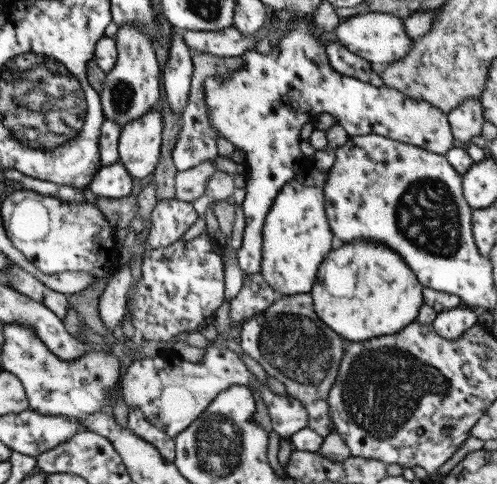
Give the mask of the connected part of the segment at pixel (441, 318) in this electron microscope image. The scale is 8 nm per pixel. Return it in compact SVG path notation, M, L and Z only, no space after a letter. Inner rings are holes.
M460 306L440 311L433 320L432 326L436 334L446 340L458 340L465 330L478 324L478 313L468 306Z

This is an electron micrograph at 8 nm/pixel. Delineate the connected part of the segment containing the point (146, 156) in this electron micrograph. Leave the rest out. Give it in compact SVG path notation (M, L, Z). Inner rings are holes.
M156 109L122 127L119 160L136 183L155 171L161 153L162 131L163 114Z

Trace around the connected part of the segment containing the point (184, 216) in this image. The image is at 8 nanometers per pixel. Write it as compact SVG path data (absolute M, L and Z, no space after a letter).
M164 199L156 204L148 237L144 242L146 250L158 250L180 242L187 230L196 224L199 215L190 202Z

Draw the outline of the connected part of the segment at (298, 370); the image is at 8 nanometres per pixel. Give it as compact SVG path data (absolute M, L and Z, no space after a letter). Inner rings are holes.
M310 293L280 295L263 313L243 322L240 345L267 374L284 384L289 396L302 403L308 415L307 426L325 437L334 430L327 398L338 376L344 346L342 338L314 310Z

